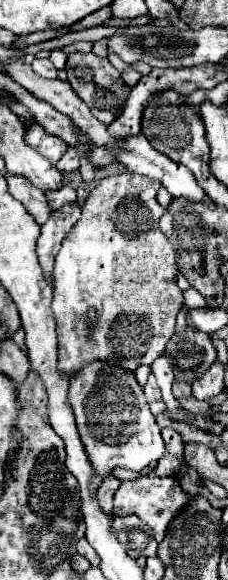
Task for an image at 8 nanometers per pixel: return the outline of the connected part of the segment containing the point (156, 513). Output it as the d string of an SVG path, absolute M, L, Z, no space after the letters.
M144 475L134 481L124 481L120 489L114 493L114 515L138 515L146 525L152 527L156 541L164 539L164 531L172 517L188 503L188 495L182 491L176 477L156 477L156 475Z

